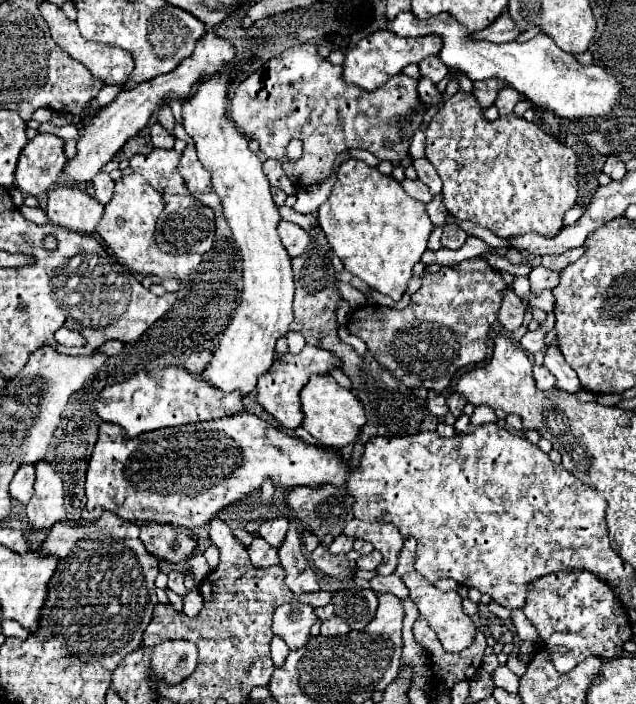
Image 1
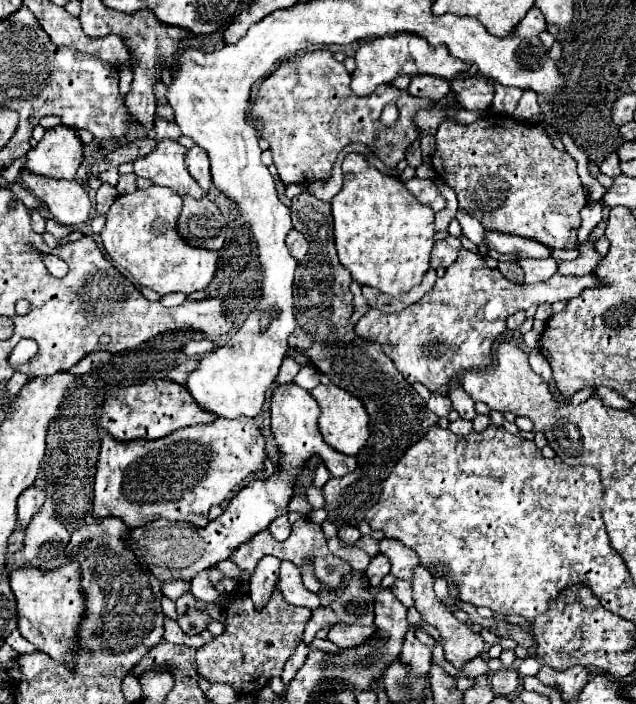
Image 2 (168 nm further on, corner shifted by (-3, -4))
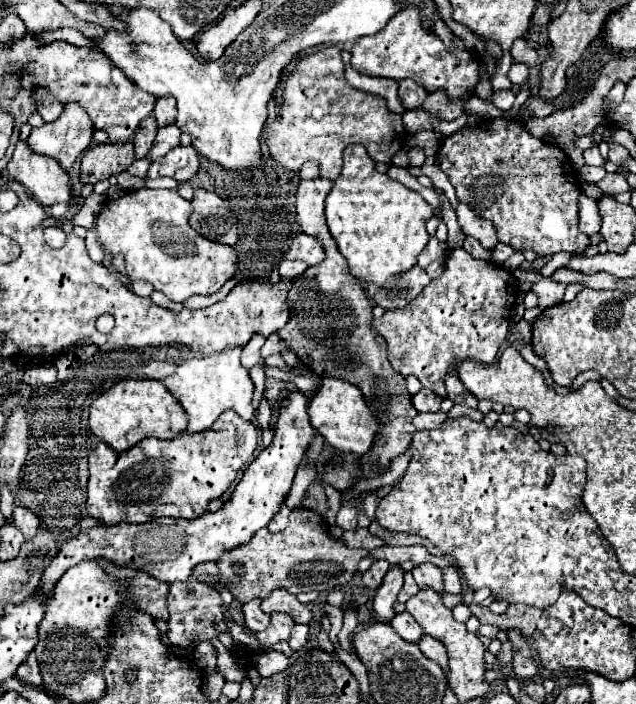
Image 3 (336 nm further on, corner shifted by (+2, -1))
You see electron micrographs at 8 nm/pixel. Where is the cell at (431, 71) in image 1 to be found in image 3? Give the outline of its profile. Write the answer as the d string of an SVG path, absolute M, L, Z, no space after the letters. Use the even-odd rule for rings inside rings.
M399 82L399 100L403 104L403 108L419 108L427 98L427 90L423 90L423 86L419 86L417 82Z

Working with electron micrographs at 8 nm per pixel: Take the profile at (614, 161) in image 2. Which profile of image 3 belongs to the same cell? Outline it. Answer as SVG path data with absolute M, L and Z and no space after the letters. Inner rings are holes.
M597 146L585 150L585 152L583 152L583 158L585 158L585 164L589 164L589 166L603 166L603 164L605 164L605 160L603 160L603 156L599 154L599 148L597 148Z

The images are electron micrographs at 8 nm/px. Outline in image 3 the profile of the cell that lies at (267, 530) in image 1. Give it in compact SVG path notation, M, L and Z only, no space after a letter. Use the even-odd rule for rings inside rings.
M281 506L279 514L267 524L267 528L269 528L271 532L283 532L283 530L287 528L287 516L289 516L289 508L287 508L287 506Z

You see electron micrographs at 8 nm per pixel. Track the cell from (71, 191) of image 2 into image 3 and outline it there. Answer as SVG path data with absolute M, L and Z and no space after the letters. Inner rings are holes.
M17 142L13 158L7 164L7 174L25 186L25 190L43 206L57 202L69 204L73 198L67 172L53 158L31 154L25 142Z

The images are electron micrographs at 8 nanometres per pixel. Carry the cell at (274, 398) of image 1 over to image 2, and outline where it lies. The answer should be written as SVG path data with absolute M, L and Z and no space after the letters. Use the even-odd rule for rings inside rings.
M294 383L280 385L272 395L272 435L280 451L278 473L274 473L268 479L256 479L248 483L226 505L224 513L218 519L210 521L206 527L196 529L188 523L156 519L144 527L132 529L130 535L126 535L126 543L136 553L138 561L144 561L144 565L158 577L158 581L192 581L194 575L198 575L200 571L228 559L244 541L248 541L248 537L254 537L256 533L268 529L270 521L274 521L280 515L286 515L286 507L294 493L296 477L302 473L310 457L318 455L332 477L344 477L346 473L354 471L356 457L346 457L338 453L320 437L318 415L320 409L306 389L296 387Z

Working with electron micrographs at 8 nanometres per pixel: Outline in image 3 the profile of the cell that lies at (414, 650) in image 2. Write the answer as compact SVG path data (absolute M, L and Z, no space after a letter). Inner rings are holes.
M403 612L403 614L397 614L391 622L391 626L395 628L395 632L407 640L407 642L413 642L413 644L419 644L421 636L423 636L423 630L421 626L415 622L415 618L409 614L409 612Z

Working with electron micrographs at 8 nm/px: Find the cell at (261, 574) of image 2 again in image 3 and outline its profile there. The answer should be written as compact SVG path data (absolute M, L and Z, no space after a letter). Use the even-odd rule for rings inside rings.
M253 598L243 606L245 612L245 624L251 630L265 630L269 626L269 616L261 610L261 600Z

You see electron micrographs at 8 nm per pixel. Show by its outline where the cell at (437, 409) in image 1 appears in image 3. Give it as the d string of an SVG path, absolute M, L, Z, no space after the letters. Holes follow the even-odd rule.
M421 388L413 398L413 406L419 410L419 412L439 412L439 406L441 406L441 396L437 396L435 392L427 390L427 388Z

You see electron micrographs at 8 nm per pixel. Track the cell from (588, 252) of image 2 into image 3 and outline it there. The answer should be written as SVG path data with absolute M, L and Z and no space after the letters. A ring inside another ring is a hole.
M581 194L579 198L579 230L589 238L597 236L601 230L601 216L597 210L597 202Z

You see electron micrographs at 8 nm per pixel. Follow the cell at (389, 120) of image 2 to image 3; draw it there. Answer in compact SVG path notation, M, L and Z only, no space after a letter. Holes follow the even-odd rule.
M350 63L345 64L344 76L351 86L365 92L383 96L389 110L393 110L397 114L403 114L405 108L401 106L401 102L397 98L397 82L395 80L391 80L391 78L373 78L359 74L352 68Z

